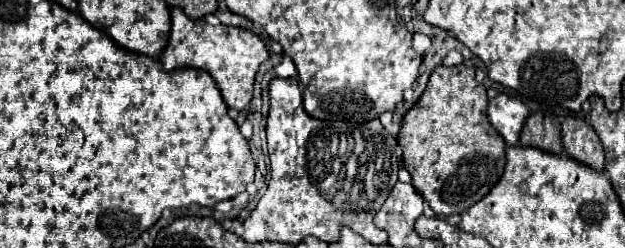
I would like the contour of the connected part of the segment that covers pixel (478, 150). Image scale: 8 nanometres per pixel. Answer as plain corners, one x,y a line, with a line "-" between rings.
461,63
455,67
437,67
431,73
421,99
403,117
397,141
403,147
405,169
411,173
413,187
421,193
421,197
429,203
437,217
463,213
465,209
481,201
503,175
507,143
495,131
495,127
491,127
487,119
487,103
489,99
485,87
475,79
475,67
467,67
465,63

